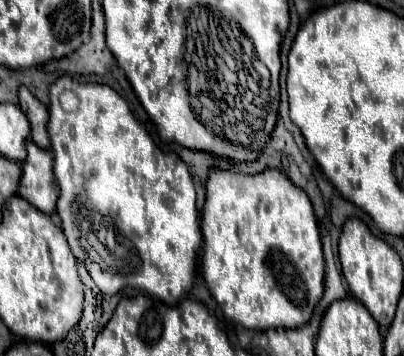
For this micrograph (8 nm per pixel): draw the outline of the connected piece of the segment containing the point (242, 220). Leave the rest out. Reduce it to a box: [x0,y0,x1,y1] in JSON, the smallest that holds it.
[201,168,325,330]

